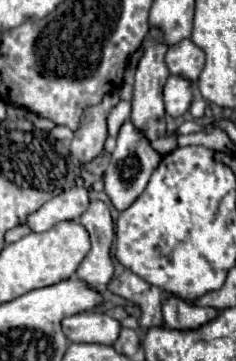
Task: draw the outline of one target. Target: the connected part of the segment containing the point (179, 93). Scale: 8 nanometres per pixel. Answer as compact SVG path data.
M170 76L164 86L164 104L170 116L182 116L194 98L194 86L184 76Z

